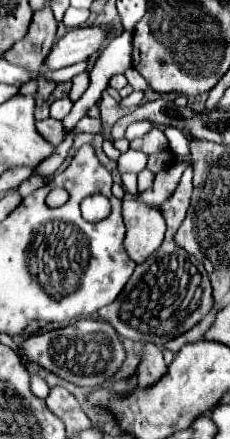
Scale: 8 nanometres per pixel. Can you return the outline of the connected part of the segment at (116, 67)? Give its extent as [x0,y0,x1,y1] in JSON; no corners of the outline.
[62,32,132,132]

